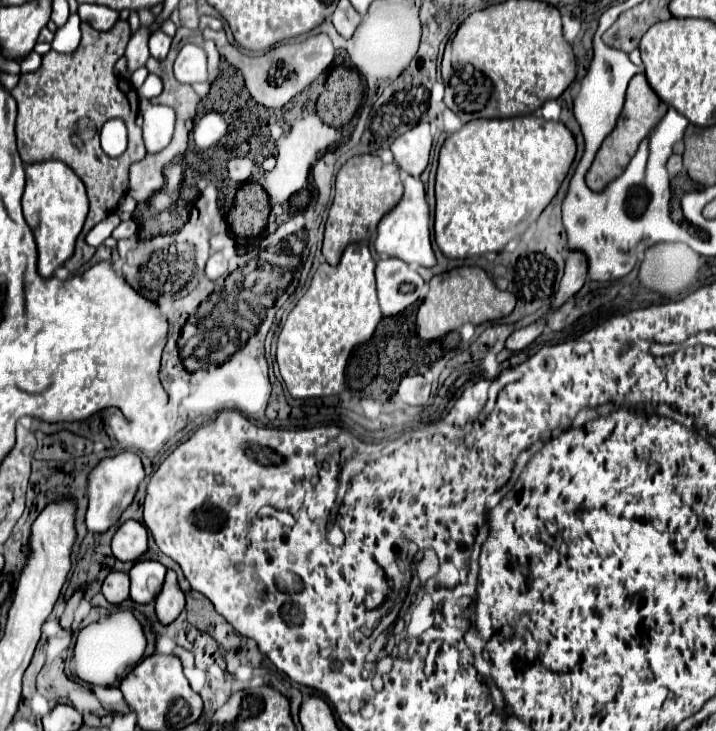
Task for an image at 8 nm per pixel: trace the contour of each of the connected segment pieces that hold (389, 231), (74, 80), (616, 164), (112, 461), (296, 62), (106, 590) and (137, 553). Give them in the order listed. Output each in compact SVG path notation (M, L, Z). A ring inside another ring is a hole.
M406 177L402 201L388 213L378 225L374 249L380 257L396 257L406 261L410 267L434 267L436 257L430 241L430 207L426 201L424 185L418 177Z
M118 21L104 33L88 27L88 23L82 23L82 41L74 53L62 55L48 51L42 57L40 69L34 73L22 73L18 85L12 89L12 97L18 103L16 139L22 161L28 165L58 159L66 163L86 185L90 201L88 219L76 239L72 257L64 263L64 267L72 273L88 263L96 251L86 245L86 233L116 209L118 201L128 191L128 167L132 161L146 155L142 129L134 123L138 115L138 95L130 81L114 75L114 63L124 55L128 39L130 27L126 21ZM112 117L120 117L128 129L128 149L120 157L108 157L100 147L98 131Z
M636 75L630 85L628 85L628 93L626 93L626 103L624 103L624 117L626 119L618 119L616 129L604 139L588 175L586 175L586 183L592 191L602 191L610 181L614 181L618 175L624 173L626 169L626 159L632 159L640 141L656 127L656 123L660 121L660 117L664 117L668 105L664 101L660 101L660 97L652 91L652 87L648 85L644 75ZM602 175L610 175L610 177L600 177Z
M122 451L114 457L102 459L88 473L88 511L86 511L86 527L94 533L108 531L120 517L120 513L132 503L138 483L144 479L144 467L136 453Z
M222 29L216 31L212 35L212 39L216 39L218 53L230 65L234 65L238 71L242 71L244 81L246 81L246 89L256 99L256 103L260 103L264 107L274 107L274 109L284 107L294 95L298 95L302 89L306 89L334 59L332 41L324 33L312 35L304 43L278 45L272 51L268 51L264 55L258 55L258 57L248 57L248 55L240 53L232 43L226 41L226 33Z
M112 571L102 583L102 595L112 605L120 605L124 599L128 599L128 573L124 571Z
M126 521L116 529L110 547L116 559L136 561L148 549L148 531L138 521Z

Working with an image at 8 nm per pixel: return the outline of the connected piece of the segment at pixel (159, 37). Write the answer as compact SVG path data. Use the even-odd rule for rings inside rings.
M156 31L150 37L150 55L154 59L164 59L170 51L170 43L172 43L172 39L164 31Z

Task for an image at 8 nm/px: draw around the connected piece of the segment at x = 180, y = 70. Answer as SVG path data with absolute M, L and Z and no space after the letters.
M184 45L176 57L174 63L174 75L180 83L198 83L198 81L206 81L208 73L206 73L206 53L202 47L198 45Z

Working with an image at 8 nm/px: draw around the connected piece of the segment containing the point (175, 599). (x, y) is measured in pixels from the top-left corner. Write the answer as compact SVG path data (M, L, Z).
M166 571L166 579L164 579L164 587L160 591L160 595L156 595L154 599L156 603L156 613L158 613L158 619L160 623L168 625L172 623L180 611L184 609L184 593L176 581L176 573L174 571Z

